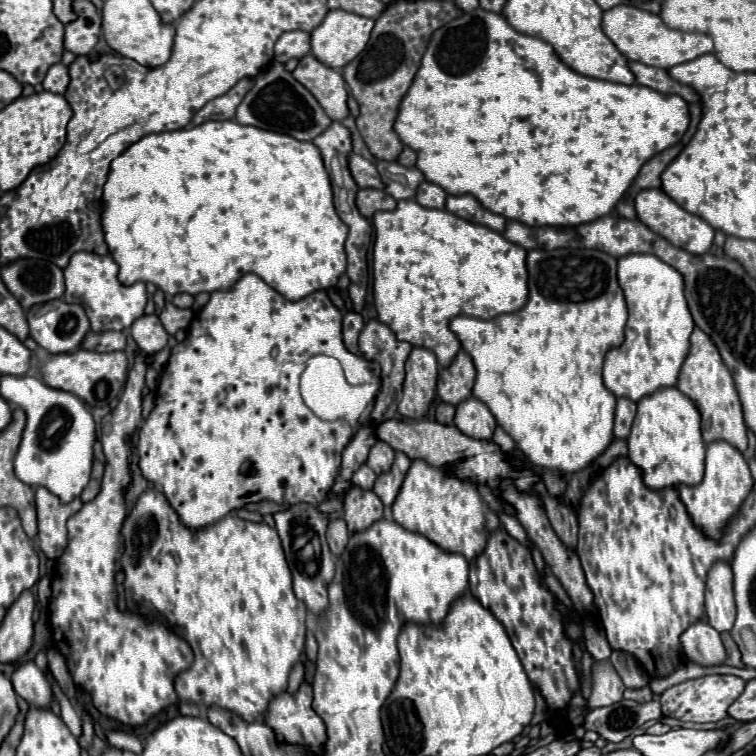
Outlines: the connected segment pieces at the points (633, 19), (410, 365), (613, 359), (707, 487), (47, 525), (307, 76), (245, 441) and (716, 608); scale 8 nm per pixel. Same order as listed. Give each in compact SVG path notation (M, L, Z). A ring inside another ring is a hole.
M613 6L611 10L603 12L601 28L627 60L637 60L655 68L667 70L671 66L677 66L677 64L695 60L697 56L713 52L713 40L707 34L673 30L665 26L657 14L639 10L635 6Z
M413 348L405 362L405 380L403 380L403 396L397 404L397 412L403 418L421 420L433 398L435 398L435 382L439 374L437 358L427 348Z
M627 254L619 258L617 278L625 292L629 320L623 344L609 348L605 354L603 384L617 398L625 396L637 402L639 398L677 382L679 366L687 356L689 336L695 324L683 296L683 276L655 254Z
M717 440L707 444L707 458L705 458L705 476L697 486L677 486L683 504L687 506L689 516L693 518L695 526L699 526L709 538L721 538L725 524L743 504L747 494L753 488L753 476L741 452L731 446L729 442Z
M47 488L35 489L35 508L39 520L39 548L47 558L59 558L67 546L67 528L65 522L69 516L79 512L83 506L81 498L73 498L69 504L63 504Z
M307 54L299 60L297 68L291 74L317 98L331 120L341 122L349 116L347 88L339 70L329 68L321 64L313 54Z
M245 274L229 292L213 292L207 306L195 316L195 320L189 326L189 334L187 338L177 344L171 350L171 358L167 368L163 370L165 376L161 374L161 382L157 388L157 398L155 398L155 408L151 410L151 414L147 416L147 420L143 422L141 430L139 430L139 442L137 442L137 450L139 450L139 468L143 472L143 476L153 482L159 484L163 488L163 494L167 496L169 504L177 510L181 522L189 528L203 528L209 526L213 522L217 522L219 518L223 518L227 512L241 508L249 502L261 502L261 500L271 500L275 504L297 504L297 502L309 502L309 504L321 504L339 470L339 458L343 448L347 446L347 442L351 440L353 432L347 432L347 422L323 422L321 418L317 418L303 402L301 392L299 392L299 376L305 370L305 362L307 358L315 356L315 354L327 354L333 356L341 362L343 370L345 370L345 380L351 384L363 384L363 382L377 382L379 380L379 368L375 368L371 362L363 360L361 356L351 354L345 346L343 346L343 338L341 338L341 312L335 308L335 304L329 300L325 290L317 290L313 294L309 294L303 300L297 302L289 302L285 300L277 290L269 288L259 276L255 274Z
M717 562L707 574L705 606L709 624L717 632L729 632L735 622L735 600L733 600L733 572L727 562Z

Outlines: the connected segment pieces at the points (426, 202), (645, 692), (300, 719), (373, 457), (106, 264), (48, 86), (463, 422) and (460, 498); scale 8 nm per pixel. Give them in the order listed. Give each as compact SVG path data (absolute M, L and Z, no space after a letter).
M423 182L417 190L417 196L415 200L425 206L425 208L439 208L443 210L445 208L445 200L447 200L447 192L437 186L437 184L431 184L431 182Z
M645 686L645 688L639 688L639 690L625 690L623 696L629 698L629 700L635 700L635 702L649 702L653 694L651 694L649 686Z
M301 684L297 694L281 692L273 698L265 712L265 722L277 732L281 742L301 744L307 750L321 752L325 736L323 720L311 708L313 692L309 684Z
M377 440L375 446L373 446L371 452L369 452L367 466L371 466L377 474L389 472L389 470L391 470L391 464L393 464L393 456L395 456L395 450L393 450L389 444Z
M77 252L71 256L65 274L65 302L81 304L91 322L91 330L101 334L107 330L127 330L137 318L143 316L143 308L147 304L147 290L143 282L135 282L131 286L123 286L117 280L119 266L111 256L99 256L93 252Z
M55 64L47 70L47 76L43 80L43 88L55 94L65 94L69 86L69 74L67 74L67 66L63 64Z
M473 396L457 406L453 424L469 438L479 438L479 440L491 440L493 430L497 426L491 410Z
M413 460L391 510L395 522L399 522L405 530L419 532L443 550L463 554L469 562L475 554L483 552L487 542L483 500L477 486L469 480L457 478L449 468L435 468L425 460Z

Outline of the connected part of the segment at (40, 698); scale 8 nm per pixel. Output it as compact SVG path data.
M27 662L27 664L19 666L11 674L11 684L13 684L15 694L19 694L29 704L41 706L41 708L49 708L53 694L51 694L47 678L35 666L35 662Z

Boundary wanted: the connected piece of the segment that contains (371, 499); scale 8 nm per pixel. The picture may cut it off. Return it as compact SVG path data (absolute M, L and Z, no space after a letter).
M353 486L343 500L343 512L347 528L353 534L383 518L383 502L373 490L359 490Z

